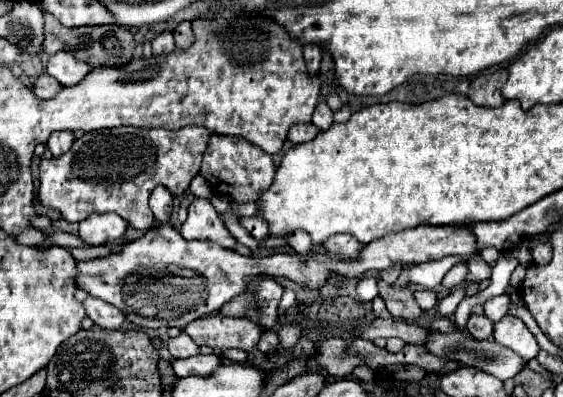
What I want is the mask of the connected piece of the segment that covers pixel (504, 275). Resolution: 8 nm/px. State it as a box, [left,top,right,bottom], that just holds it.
[475,252,519,296]

